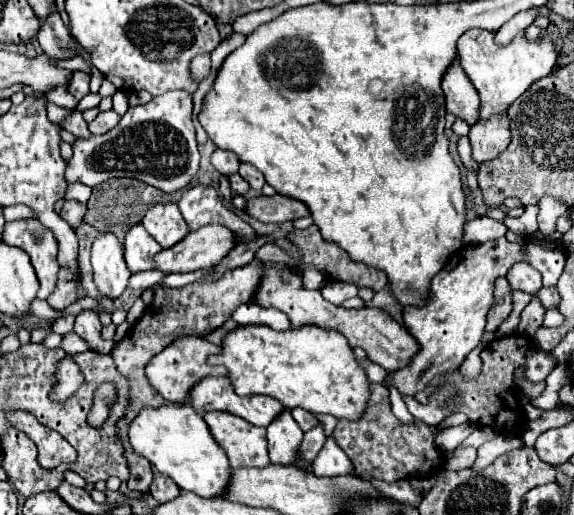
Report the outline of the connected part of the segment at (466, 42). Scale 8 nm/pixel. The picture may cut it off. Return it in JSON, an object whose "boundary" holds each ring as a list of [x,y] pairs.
{"boundary":[[[470,29],[458,39],[460,67],[476,87],[482,101],[480,121],[506,111],[506,107],[510,107],[510,103],[514,103],[534,81],[546,77],[558,59],[556,41],[550,35],[528,39],[526,31],[520,31],[508,45],[496,45],[494,35],[496,33],[492,31]]]}

